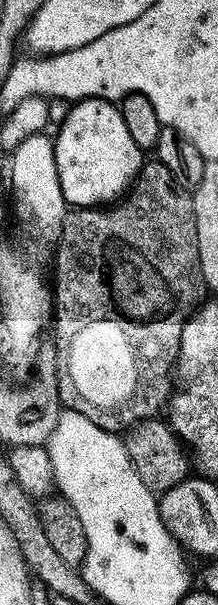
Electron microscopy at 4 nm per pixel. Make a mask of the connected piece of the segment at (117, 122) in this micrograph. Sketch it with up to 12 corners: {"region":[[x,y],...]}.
{"region":[[78,100],[54,136],[62,194],[107,205],[142,150],[113,101]]}

